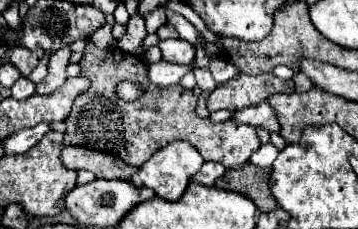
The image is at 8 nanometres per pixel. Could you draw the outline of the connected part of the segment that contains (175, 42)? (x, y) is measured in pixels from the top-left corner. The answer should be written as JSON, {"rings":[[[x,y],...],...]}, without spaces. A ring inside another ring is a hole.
{"rings":[[[165,39],[159,41],[159,47],[163,51],[163,59],[177,65],[191,65],[195,57],[195,47],[183,39]]]}

